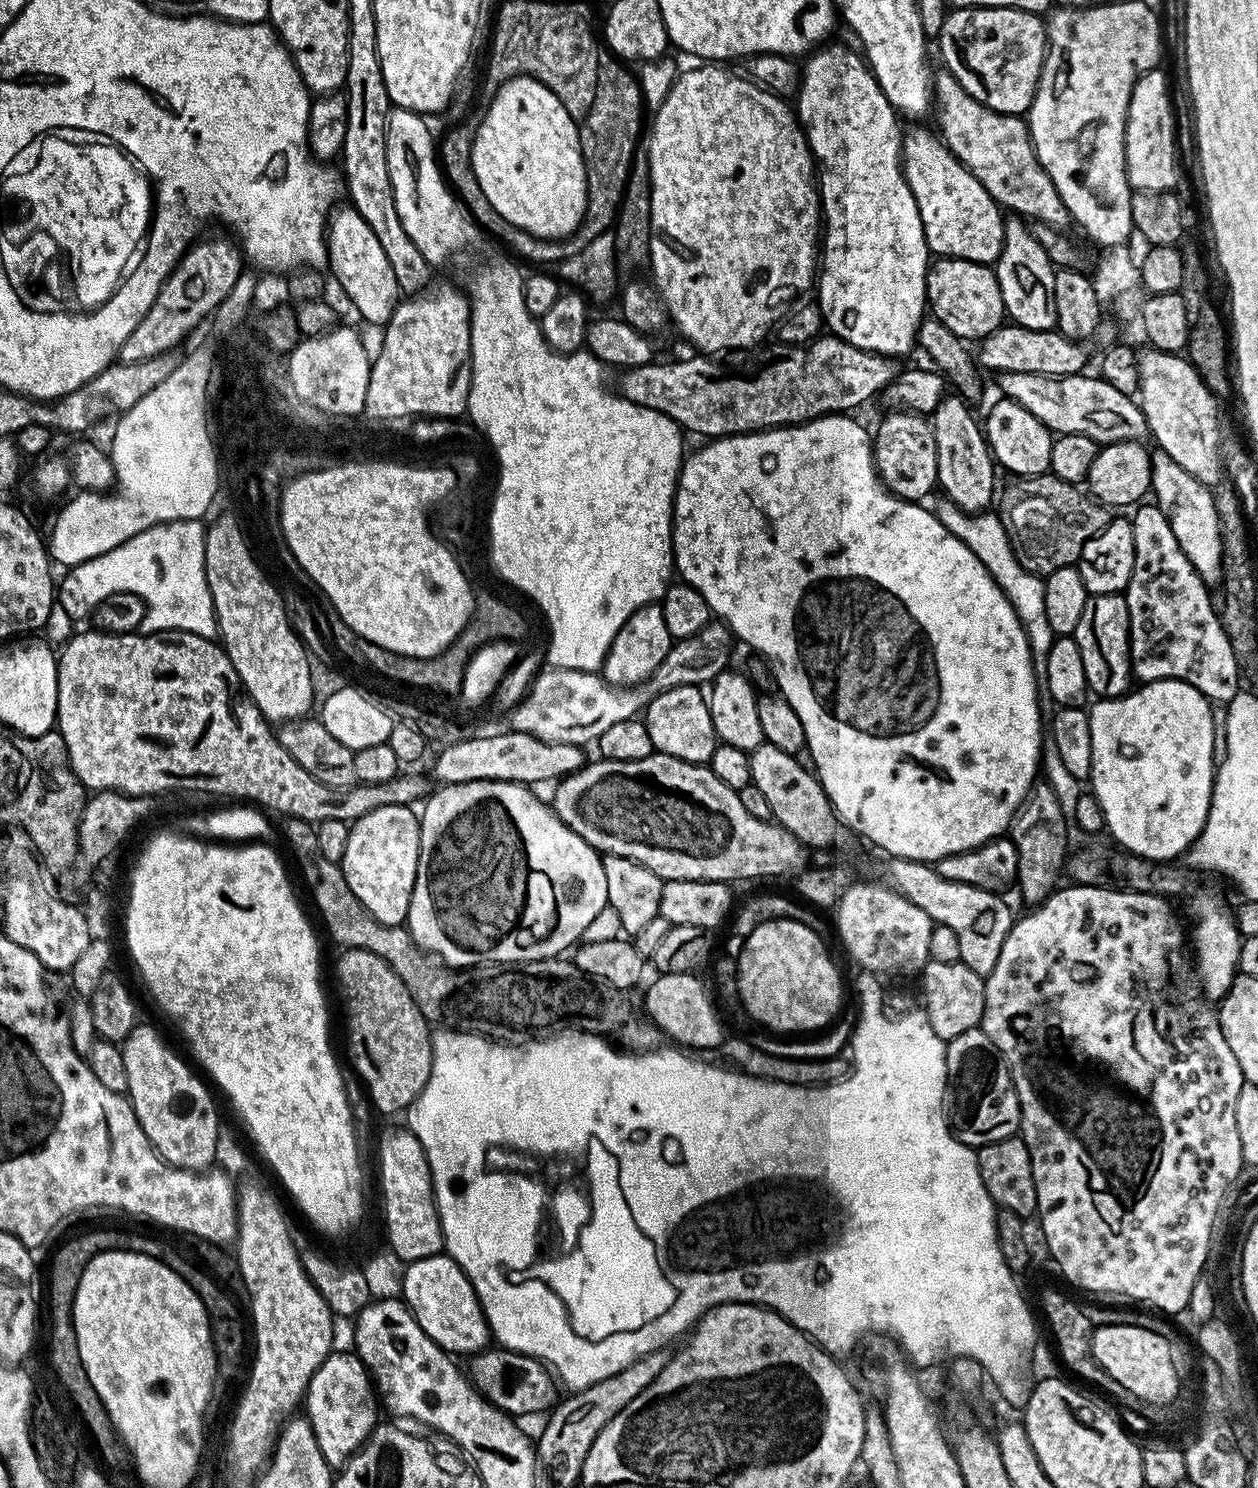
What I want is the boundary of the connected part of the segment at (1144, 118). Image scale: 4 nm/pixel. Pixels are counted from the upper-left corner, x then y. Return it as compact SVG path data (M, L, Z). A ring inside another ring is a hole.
M1153 70L1144 73L1134 86L1128 121L1124 131L1124 153L1128 184L1138 192L1167 192L1175 189L1180 172L1176 169L1176 128L1172 125L1172 100L1168 97L1168 80Z

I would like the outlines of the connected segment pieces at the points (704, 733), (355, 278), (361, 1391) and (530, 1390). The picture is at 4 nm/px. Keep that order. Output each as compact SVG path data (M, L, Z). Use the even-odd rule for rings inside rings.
M678 686L658 694L644 709L642 719L646 730L650 730L650 742L657 753L691 764L707 765L711 761L718 741L705 693L699 687Z
M337 207L331 213L326 229L328 241L328 268L330 276L340 283L342 291L348 295L350 303L356 307L356 312L368 324L383 326L394 314L396 305L401 303L402 293L398 286L398 278L394 278L394 270L386 253L374 235L374 230L366 226L366 218L358 214L355 208Z
M336 1350L324 1360L310 1380L304 1399L306 1408L308 1404L306 1409L308 1424L314 1430L314 1438L318 1438L318 1450L322 1450L322 1458L326 1458L328 1467L333 1470L339 1470L348 1463L352 1455L368 1440L368 1436L376 1429L378 1423L376 1417L378 1398L371 1375L359 1356L351 1351L348 1352Z
M489 1346L482 1352L475 1353L471 1357L472 1360L466 1364L466 1375L471 1380L473 1386L480 1392L482 1396L491 1402L496 1408L501 1408L513 1418L521 1418L520 1416L532 1416L535 1412L547 1413L556 1407L558 1403L558 1395L556 1396L556 1388L558 1389L558 1381L550 1371L548 1365L541 1360L536 1360L532 1356L527 1356L521 1352L510 1352L499 1346Z

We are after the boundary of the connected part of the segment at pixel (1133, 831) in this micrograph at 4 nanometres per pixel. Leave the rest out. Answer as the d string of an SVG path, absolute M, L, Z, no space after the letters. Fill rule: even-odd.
M1155 680L1123 696L1100 698L1095 703L1087 709L1094 746L1090 792L1102 806L1107 835L1112 835L1123 851L1144 860L1172 862L1175 856L1183 857L1198 838L1212 801L1216 738L1213 705L1184 680Z

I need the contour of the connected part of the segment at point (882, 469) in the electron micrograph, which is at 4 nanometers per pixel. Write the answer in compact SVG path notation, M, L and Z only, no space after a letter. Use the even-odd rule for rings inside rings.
M892 410L889 416L877 426L872 436L872 460L876 463L876 474L880 481L887 486L893 496L899 496L901 500L913 502L927 501L932 488L937 487L938 478L938 450L934 446L934 434L931 423L923 415L903 410Z

